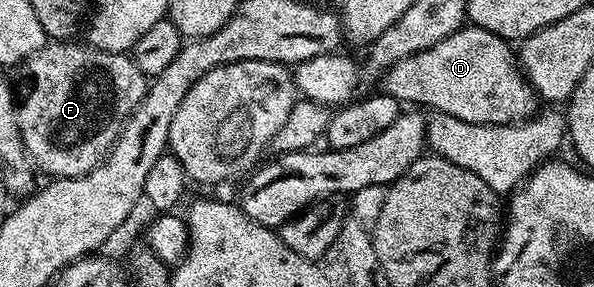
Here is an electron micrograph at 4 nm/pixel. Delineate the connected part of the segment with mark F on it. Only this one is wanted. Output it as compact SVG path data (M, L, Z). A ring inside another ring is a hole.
M47 42L35 56L22 61L17 69L18 132L22 135L31 164L39 173L47 172L50 178L83 176L92 171L106 157L127 116L142 101L148 87L148 78L129 55L91 48L86 42L74 43Z

